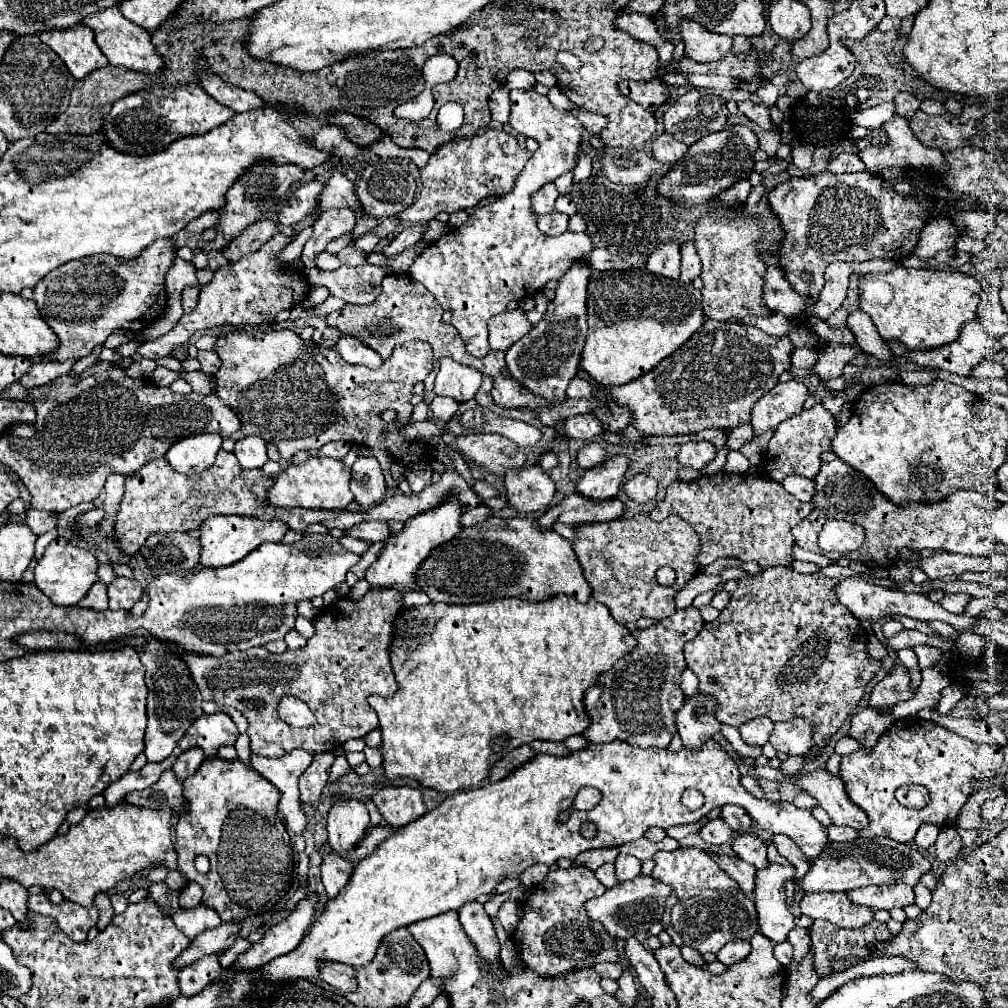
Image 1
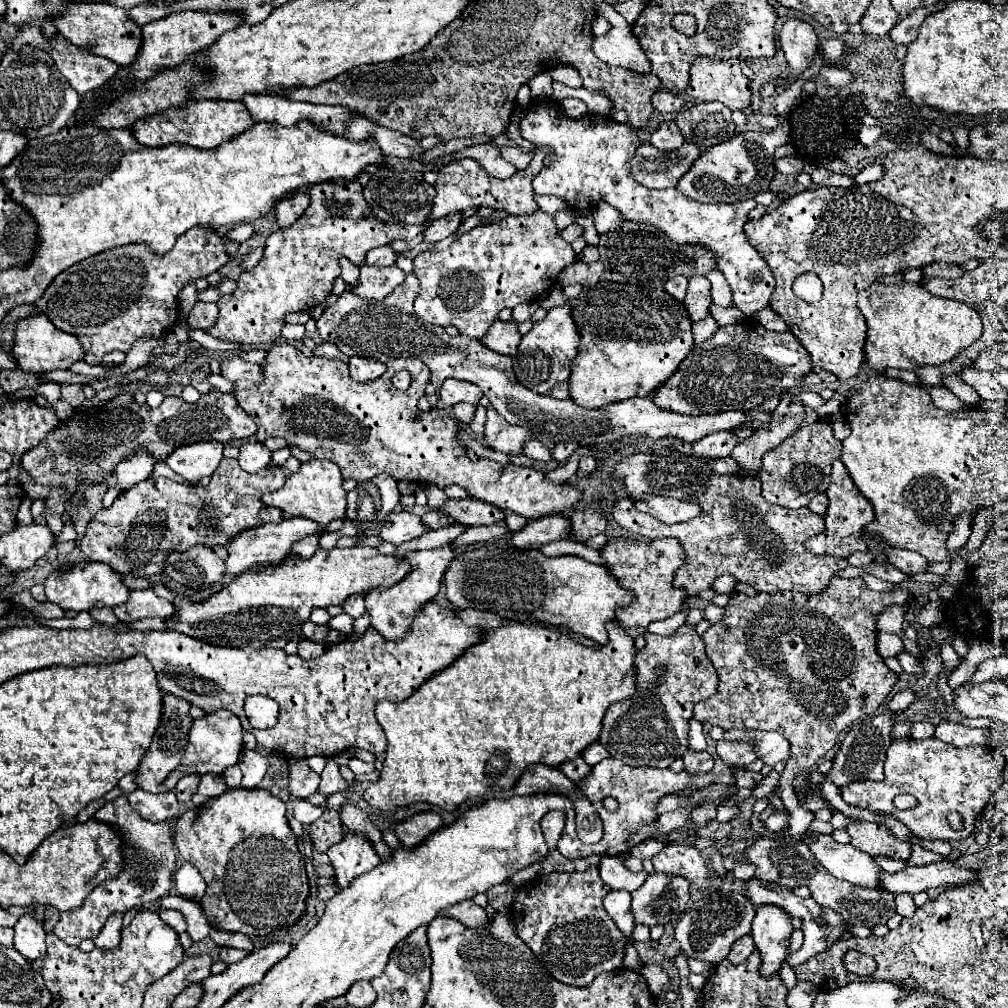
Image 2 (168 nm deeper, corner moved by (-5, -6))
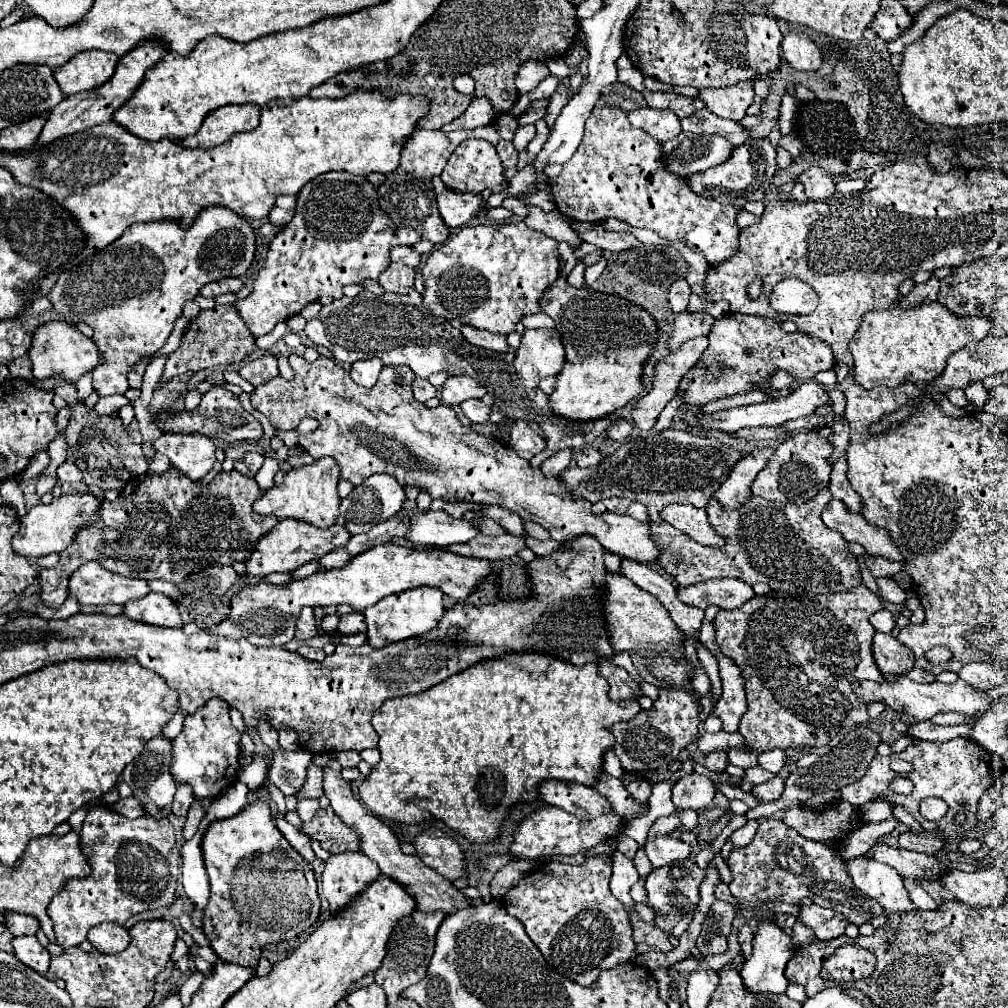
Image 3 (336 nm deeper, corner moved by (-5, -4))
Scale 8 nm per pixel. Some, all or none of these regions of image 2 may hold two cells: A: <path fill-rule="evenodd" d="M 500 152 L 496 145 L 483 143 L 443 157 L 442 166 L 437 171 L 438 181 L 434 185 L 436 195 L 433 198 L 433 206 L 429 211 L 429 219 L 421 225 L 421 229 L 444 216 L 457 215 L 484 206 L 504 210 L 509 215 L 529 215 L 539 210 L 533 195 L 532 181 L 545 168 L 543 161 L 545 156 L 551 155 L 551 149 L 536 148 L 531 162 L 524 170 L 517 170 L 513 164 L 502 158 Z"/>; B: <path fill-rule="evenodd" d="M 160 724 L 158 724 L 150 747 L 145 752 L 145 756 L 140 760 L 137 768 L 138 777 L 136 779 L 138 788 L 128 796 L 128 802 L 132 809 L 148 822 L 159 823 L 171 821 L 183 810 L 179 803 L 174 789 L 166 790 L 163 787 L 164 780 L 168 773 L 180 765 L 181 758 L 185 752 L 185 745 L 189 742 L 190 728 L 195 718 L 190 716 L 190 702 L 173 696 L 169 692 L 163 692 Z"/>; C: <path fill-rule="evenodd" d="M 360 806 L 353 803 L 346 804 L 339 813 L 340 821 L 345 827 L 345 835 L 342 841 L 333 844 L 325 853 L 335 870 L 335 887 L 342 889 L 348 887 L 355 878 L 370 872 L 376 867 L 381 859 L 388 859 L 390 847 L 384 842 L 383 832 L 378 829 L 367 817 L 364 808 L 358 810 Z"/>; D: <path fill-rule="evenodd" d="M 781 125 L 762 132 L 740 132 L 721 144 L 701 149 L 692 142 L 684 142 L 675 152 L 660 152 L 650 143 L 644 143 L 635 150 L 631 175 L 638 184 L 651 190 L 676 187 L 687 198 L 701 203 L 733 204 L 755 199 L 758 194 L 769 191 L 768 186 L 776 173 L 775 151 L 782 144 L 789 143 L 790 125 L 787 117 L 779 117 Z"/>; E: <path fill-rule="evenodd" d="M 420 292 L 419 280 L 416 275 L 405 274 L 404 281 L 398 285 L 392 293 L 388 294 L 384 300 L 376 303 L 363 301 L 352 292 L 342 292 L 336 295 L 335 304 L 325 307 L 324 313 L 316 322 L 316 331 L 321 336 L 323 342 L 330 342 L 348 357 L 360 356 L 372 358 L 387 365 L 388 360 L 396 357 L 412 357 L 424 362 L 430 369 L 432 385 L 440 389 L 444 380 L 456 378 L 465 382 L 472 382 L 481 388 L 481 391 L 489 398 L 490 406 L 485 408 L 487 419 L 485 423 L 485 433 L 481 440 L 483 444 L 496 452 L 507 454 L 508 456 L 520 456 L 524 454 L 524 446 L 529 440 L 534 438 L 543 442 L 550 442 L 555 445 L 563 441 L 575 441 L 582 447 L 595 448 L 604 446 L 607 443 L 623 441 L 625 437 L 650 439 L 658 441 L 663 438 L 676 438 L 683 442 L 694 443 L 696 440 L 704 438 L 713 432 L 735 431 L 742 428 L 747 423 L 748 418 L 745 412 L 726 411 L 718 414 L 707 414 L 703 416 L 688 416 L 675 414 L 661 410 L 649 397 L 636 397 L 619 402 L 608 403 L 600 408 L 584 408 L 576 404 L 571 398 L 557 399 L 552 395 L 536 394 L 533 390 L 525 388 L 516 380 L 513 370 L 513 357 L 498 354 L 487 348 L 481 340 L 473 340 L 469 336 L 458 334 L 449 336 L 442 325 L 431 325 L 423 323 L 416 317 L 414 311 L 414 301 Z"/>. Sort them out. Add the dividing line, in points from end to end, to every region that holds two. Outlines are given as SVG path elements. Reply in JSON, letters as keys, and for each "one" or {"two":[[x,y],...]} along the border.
{"A":{"two":[[442,164],[458,156],[469,156],[476,159],[495,177],[509,178],[517,170]]},"B":{"two":[[138,788],[153,792],[162,791],[164,788]]},"C":{"two":[[345,829],[363,833],[371,841],[375,852],[381,858]]},"D":{"two":[[703,149],[677,180],[676,186]]},"E":{"two":[[490,405],[509,424],[529,429],[535,437]]}}

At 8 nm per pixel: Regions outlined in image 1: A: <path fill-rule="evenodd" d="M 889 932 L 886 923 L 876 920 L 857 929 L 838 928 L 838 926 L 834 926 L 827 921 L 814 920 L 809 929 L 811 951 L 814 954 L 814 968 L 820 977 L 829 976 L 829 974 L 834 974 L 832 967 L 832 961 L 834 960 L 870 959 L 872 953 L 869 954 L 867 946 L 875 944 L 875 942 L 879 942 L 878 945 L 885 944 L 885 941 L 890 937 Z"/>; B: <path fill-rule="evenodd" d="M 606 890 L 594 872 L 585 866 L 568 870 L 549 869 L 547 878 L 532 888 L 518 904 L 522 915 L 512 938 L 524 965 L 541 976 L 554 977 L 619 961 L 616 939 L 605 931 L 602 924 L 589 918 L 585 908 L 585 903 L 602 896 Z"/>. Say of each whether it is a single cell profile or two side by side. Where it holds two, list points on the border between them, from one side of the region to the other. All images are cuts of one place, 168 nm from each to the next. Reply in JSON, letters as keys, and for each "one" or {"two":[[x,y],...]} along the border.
{"A":"one","B":"one"}

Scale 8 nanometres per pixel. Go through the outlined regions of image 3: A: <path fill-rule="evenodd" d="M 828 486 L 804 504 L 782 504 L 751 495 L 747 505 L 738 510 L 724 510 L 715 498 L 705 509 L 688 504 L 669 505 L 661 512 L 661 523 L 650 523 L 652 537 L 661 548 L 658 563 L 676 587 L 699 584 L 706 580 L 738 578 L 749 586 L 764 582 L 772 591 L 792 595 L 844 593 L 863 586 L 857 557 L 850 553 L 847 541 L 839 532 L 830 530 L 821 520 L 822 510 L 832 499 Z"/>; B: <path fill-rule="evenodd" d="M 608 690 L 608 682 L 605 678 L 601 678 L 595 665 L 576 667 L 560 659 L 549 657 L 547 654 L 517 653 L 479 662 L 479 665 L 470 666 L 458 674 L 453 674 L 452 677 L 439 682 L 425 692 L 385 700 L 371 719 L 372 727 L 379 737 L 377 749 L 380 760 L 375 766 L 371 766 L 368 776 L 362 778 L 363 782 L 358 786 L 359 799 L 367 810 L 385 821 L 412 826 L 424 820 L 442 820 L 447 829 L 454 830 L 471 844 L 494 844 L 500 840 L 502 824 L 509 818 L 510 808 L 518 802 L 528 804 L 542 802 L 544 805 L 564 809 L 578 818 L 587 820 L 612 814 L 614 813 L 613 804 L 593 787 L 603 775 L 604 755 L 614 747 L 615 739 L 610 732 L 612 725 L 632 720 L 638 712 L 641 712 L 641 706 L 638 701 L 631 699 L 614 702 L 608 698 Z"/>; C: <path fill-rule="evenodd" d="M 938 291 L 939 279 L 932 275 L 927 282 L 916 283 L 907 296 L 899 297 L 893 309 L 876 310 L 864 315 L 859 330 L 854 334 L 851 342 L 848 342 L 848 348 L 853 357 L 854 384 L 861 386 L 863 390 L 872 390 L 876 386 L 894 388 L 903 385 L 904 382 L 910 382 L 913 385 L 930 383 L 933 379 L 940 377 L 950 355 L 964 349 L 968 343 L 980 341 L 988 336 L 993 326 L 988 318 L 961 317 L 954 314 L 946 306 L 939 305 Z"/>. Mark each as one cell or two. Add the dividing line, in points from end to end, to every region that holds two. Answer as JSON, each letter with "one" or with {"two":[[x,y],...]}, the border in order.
{"A":{"two":[[705,508],[709,523],[725,540],[721,548],[702,545],[663,521]]},"B":{"two":[[592,787],[571,781],[547,780],[538,788],[542,801]]},"C":{"two":[[936,301],[929,301],[907,309],[902,309],[897,304]]}}

